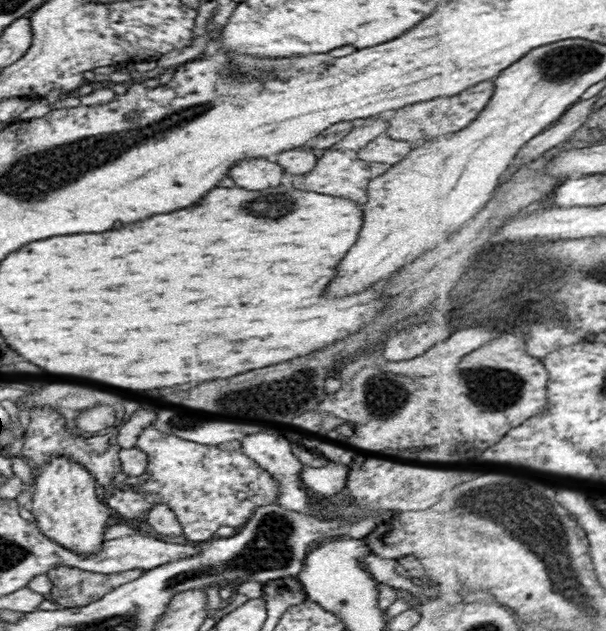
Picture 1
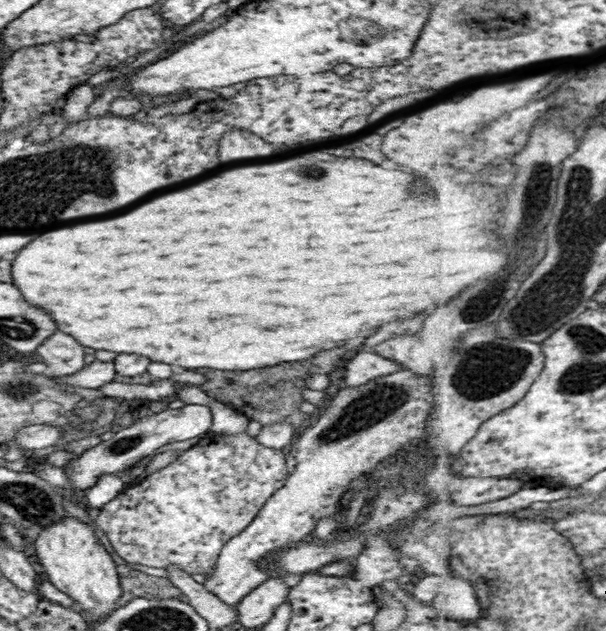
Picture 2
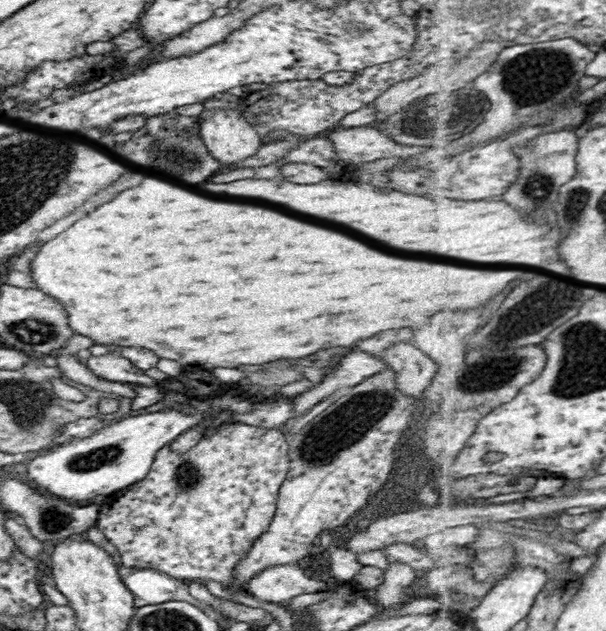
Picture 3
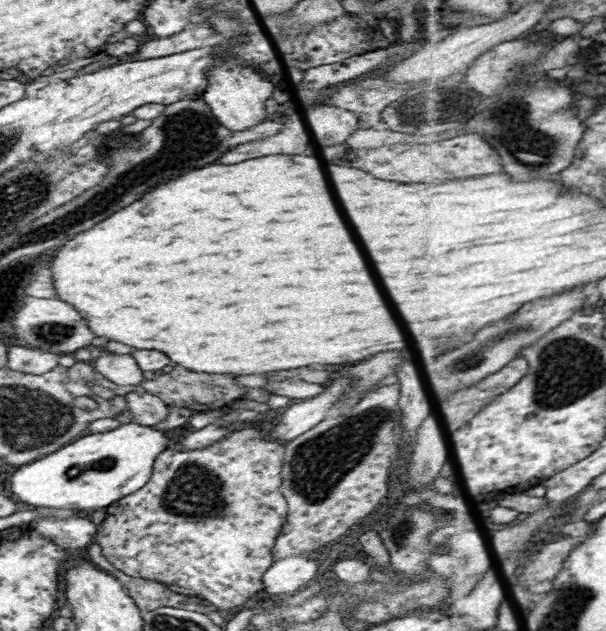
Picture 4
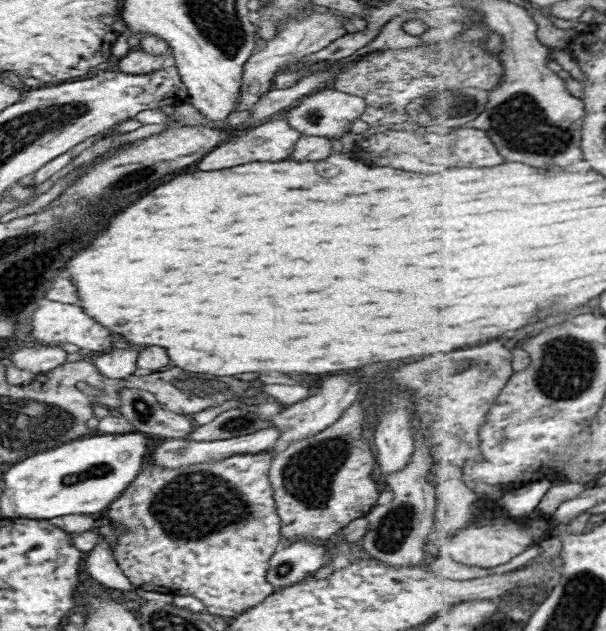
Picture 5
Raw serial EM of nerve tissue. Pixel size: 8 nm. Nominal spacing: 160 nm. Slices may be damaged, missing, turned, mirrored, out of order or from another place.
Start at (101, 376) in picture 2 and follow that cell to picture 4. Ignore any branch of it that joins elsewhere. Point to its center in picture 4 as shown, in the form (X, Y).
(121, 370)

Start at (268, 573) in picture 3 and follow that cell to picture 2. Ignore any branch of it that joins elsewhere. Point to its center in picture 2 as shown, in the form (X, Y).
(253, 611)

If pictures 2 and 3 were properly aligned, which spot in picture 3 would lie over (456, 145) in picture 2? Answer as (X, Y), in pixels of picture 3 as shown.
(456, 175)

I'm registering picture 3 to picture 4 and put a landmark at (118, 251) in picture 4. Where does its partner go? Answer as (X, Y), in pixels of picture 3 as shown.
(116, 240)

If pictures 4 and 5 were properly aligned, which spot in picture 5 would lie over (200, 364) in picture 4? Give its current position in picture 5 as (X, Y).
(193, 367)

